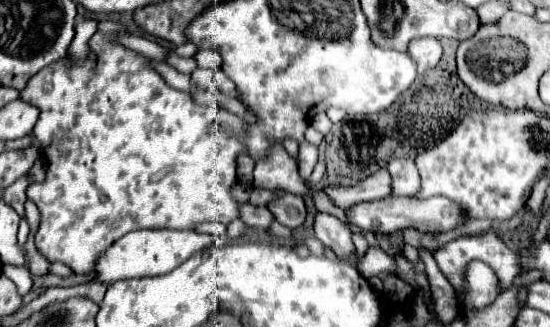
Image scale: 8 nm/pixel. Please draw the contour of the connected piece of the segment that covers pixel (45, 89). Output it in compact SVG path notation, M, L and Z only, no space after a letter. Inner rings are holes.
M101 22L95 36L89 40L89 56L73 66L69 66L67 58L53 62L51 66L43 68L41 72L35 74L35 78L31 78L25 86L25 90L21 92L21 98L33 106L37 106L41 110L41 116L33 128L35 140L39 142L42 153L46 159L49 159L49 166L47 166L47 176L43 182L37 182L33 186L27 188L27 198L33 200L39 208L41 215L39 230L35 236L35 244L37 248L51 260L51 262L61 262L67 264L69 268L73 268L73 272L77 274L87 274L91 272L91 266L95 266L95 258L99 254L103 254L103 250L107 250L107 246L111 246L111 242L117 242L121 236L125 236L131 230L139 230L139 228L195 228L195 224L211 220L211 222L221 222L221 224L231 224L235 218L239 218L237 212L237 202L231 198L229 190L231 186L237 182L237 174L235 174L235 158L237 154L245 152L241 142L231 138L227 132L219 130L215 134L209 132L211 124L223 124L229 126L235 132L243 130L243 122L229 114L227 110L223 110L219 104L213 104L209 108L205 106L197 106L189 94L179 92L171 86L167 86L167 82L145 64L145 58L135 54L133 50L127 50L123 46L111 44L111 36L115 32L125 30L121 24L113 24L113 22Z

